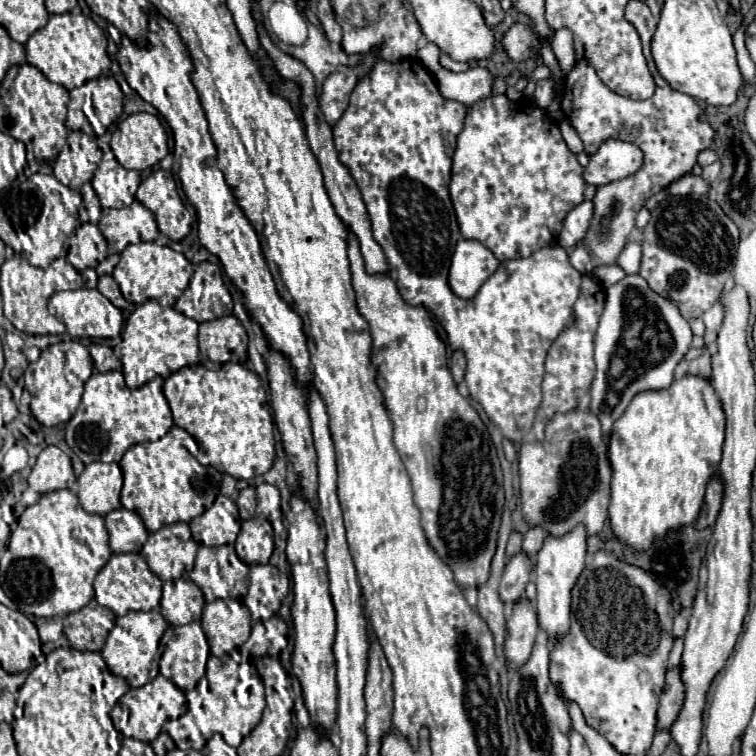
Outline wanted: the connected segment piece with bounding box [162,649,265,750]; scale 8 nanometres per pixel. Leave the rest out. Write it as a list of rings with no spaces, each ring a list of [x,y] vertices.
[[[238,649],[220,658],[211,655],[206,665],[205,676],[194,689],[185,693],[188,712],[163,724],[162,730],[170,735],[180,750],[201,750],[213,733],[221,733],[231,747],[239,747],[243,737],[259,723],[265,709],[265,690],[261,678],[255,666],[242,659]]]

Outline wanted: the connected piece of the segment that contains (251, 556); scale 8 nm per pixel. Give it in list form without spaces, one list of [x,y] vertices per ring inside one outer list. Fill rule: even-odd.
[[[265,519],[243,521],[235,541],[235,551],[245,563],[269,563],[273,553],[273,527]]]

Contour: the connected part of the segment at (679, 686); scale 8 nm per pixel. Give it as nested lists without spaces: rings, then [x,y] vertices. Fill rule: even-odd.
[[[681,665],[667,671],[667,683],[661,693],[661,703],[657,711],[657,729],[667,729],[675,723],[679,711],[683,709],[685,699],[685,683],[681,681]]]

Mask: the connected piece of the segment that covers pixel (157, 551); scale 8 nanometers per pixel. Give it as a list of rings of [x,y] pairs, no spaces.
[[[173,523],[151,533],[141,549],[149,569],[161,579],[177,579],[193,569],[199,545],[193,541],[187,523]]]

